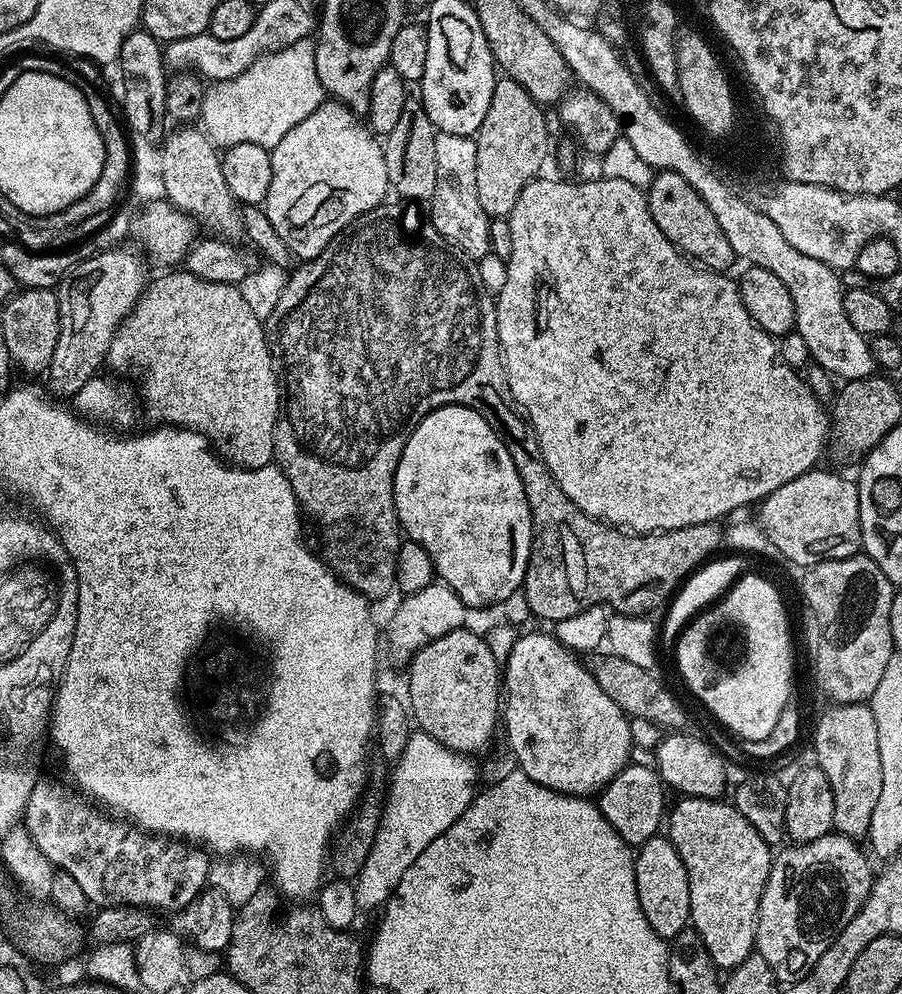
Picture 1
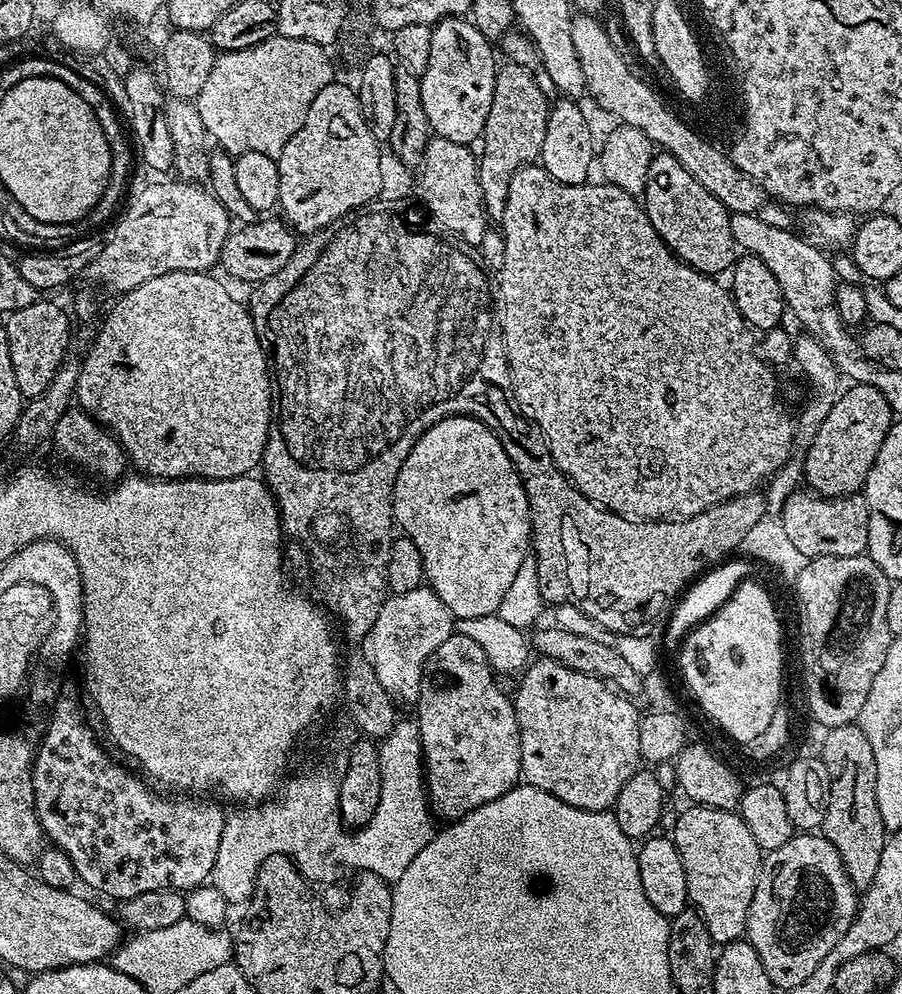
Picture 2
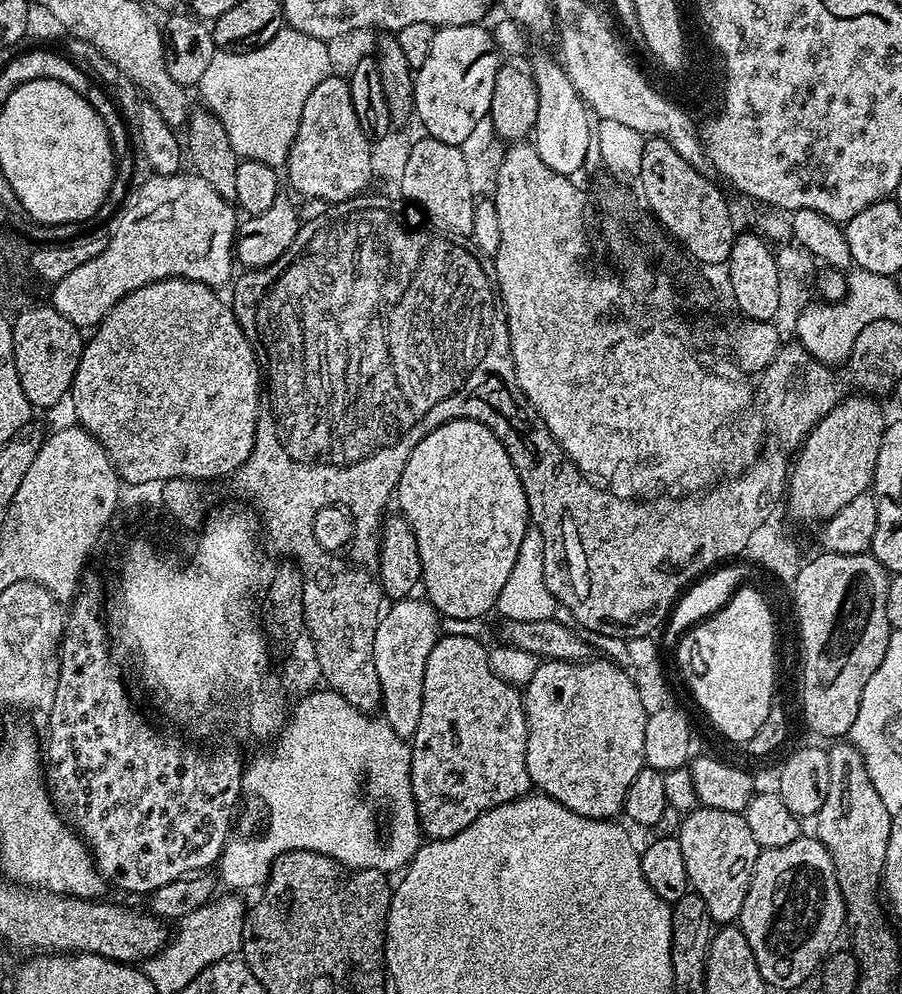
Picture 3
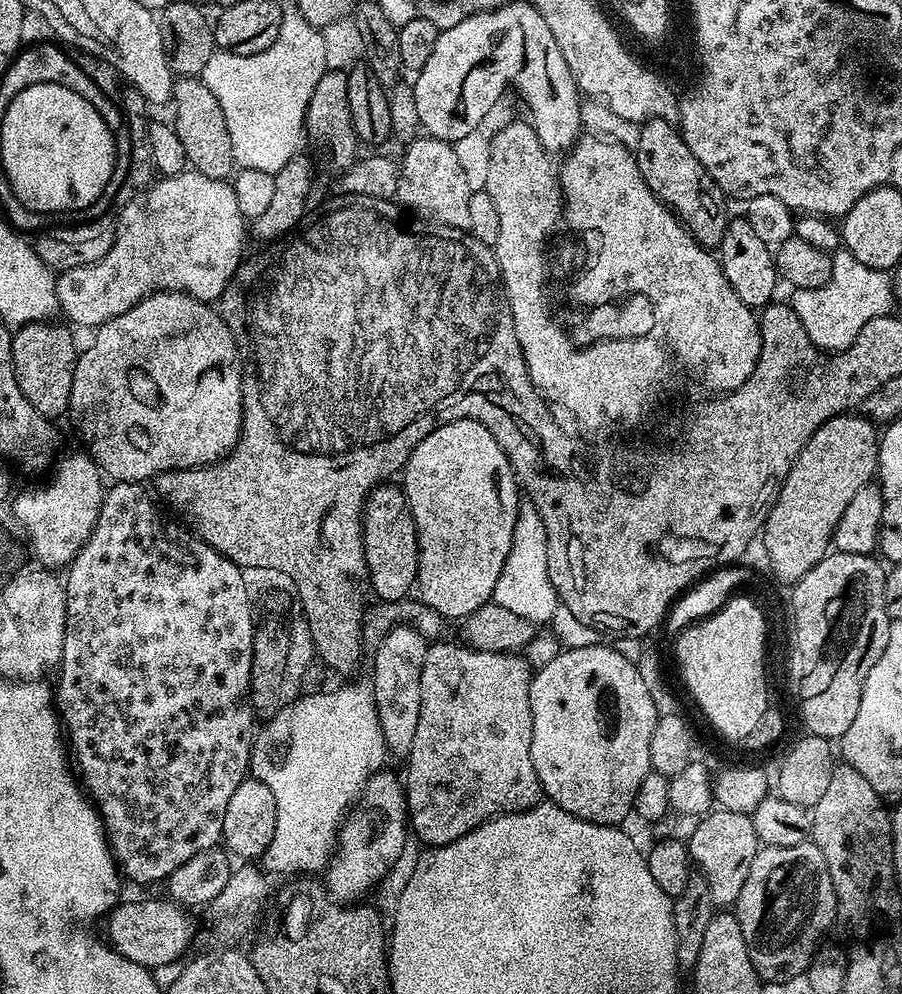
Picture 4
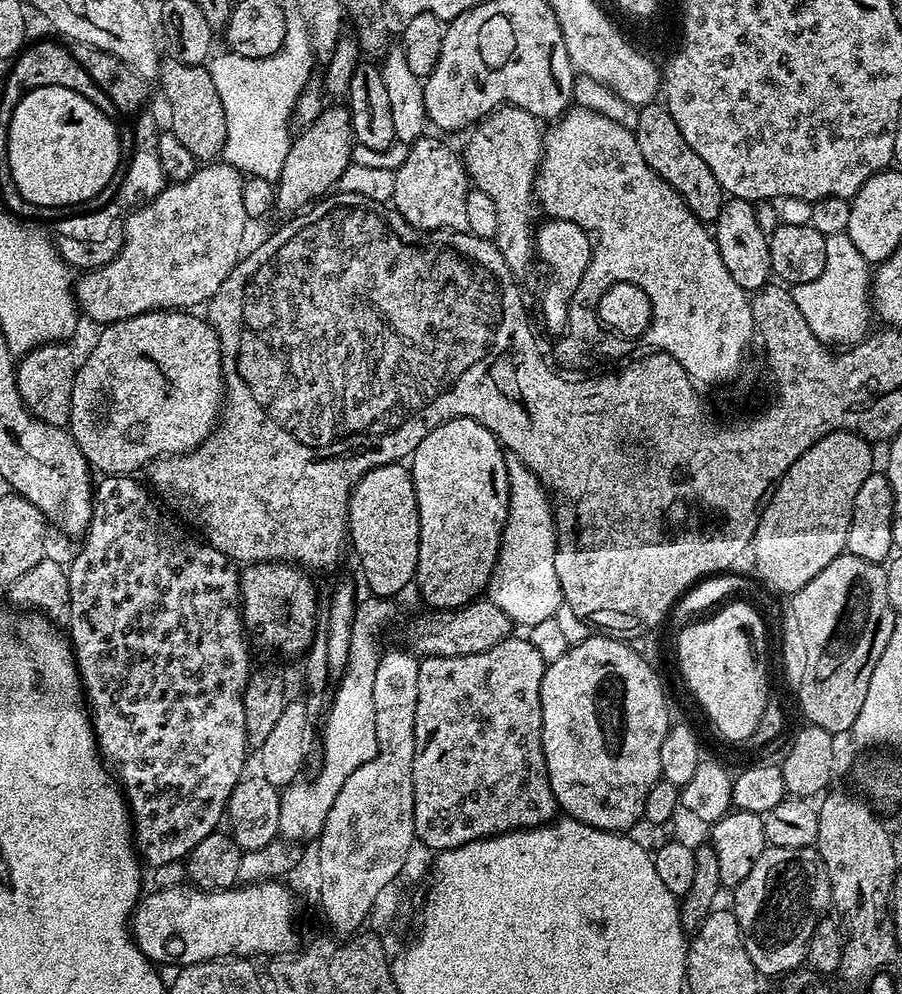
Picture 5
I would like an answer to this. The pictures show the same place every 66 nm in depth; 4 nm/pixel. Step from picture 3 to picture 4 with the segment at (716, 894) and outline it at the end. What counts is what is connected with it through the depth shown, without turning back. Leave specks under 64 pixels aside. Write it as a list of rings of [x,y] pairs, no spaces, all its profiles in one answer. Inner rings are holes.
[[[715,811],[709,816],[701,815],[695,821],[696,829],[692,837],[687,837],[686,843],[693,865],[710,886],[713,905],[732,906],[738,894],[742,894],[742,882],[746,882],[746,874],[750,874],[750,866],[762,845],[756,837],[754,822],[749,813]]]

